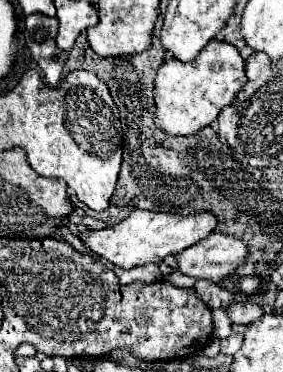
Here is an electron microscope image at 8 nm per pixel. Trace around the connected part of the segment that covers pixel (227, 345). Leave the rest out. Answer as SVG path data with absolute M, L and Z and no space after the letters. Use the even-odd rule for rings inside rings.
M231 335L227 339L221 339L221 353L233 355L235 351L241 349L241 343L243 343L243 337L241 335Z

